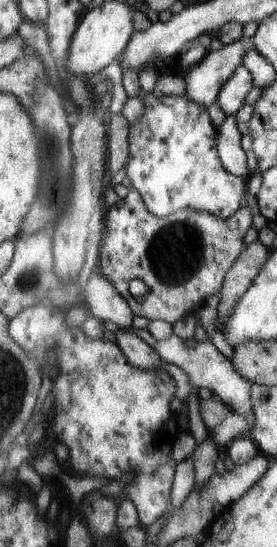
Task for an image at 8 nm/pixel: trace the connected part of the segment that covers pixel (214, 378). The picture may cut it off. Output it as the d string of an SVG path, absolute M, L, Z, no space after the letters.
M174 334L166 341L157 341L154 349L164 362L183 368L196 389L203 387L210 390L215 398L219 398L228 406L229 410L238 412L249 422L254 422L250 403L251 382L234 369L232 362L224 357L210 340L199 343L195 342L193 338L183 340Z

